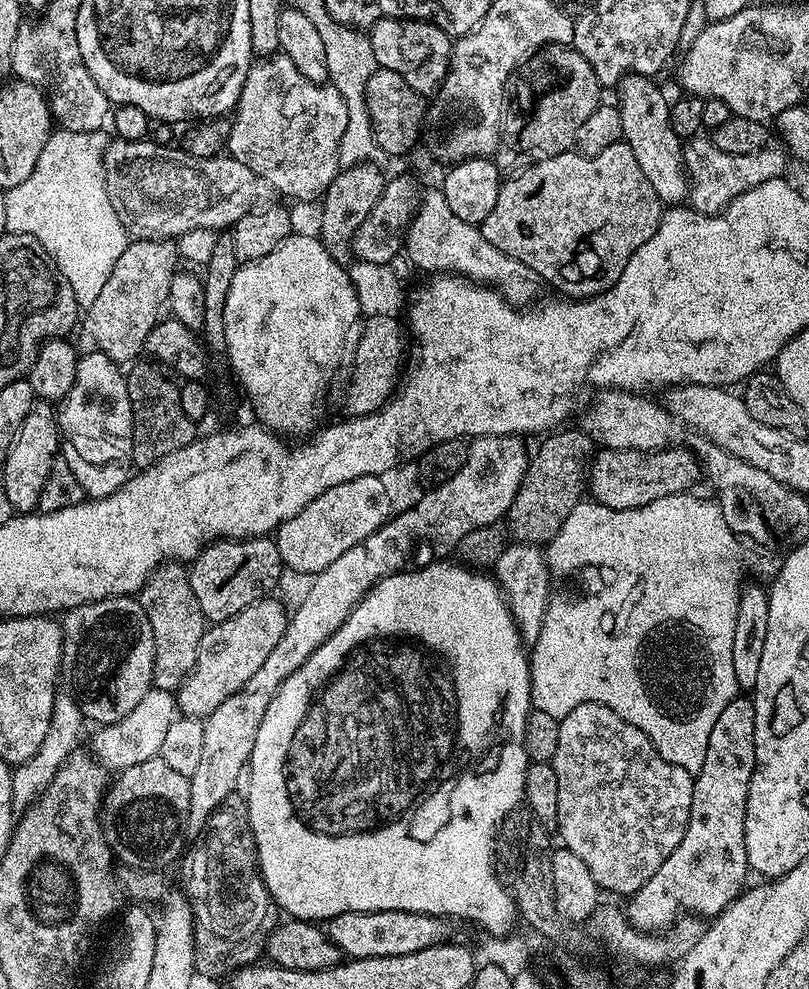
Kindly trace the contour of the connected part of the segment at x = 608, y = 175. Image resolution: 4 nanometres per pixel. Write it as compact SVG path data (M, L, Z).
M621 142L606 146L602 154L593 156L582 156L575 150L539 158L520 154L503 173L494 210L478 227L490 246L498 246L502 254L530 266L545 285L553 284L560 291L557 293L568 298L587 298L601 296L618 282L634 250L642 242L650 242L654 230L658 230L661 215L662 205L658 194L654 194L654 186L646 182L646 174L642 174L634 159L634 150Z

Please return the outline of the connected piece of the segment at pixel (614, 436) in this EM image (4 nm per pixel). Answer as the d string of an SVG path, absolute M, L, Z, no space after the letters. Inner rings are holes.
M610 388L599 393L596 404L592 404L578 421L579 427L604 448L634 448L657 452L660 448L671 448L681 443L680 435L686 429L675 416L671 416L663 403L647 400L647 395Z

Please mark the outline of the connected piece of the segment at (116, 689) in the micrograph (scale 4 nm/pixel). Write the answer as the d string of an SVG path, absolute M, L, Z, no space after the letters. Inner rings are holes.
M107 596L105 600L91 600L67 609L62 616L64 641L60 655L60 670L67 691L75 696L85 721L101 726L118 723L134 709L146 692L153 688L154 634L144 616L139 599L132 596Z

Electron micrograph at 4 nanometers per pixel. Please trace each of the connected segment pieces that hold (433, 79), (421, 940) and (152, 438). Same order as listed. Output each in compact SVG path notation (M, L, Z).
M385 18L372 25L368 36L370 46L374 46L374 58L377 65L386 70L394 70L394 74L402 74L406 82L421 97L428 98L435 93L444 81L448 72L448 63L452 61L453 37L438 26L425 20L411 18Z
M347 912L327 921L326 931L345 957L365 960L371 956L414 954L445 943L449 939L448 924L445 917L425 912Z
M133 363L129 367L133 368L127 369L126 372L128 393L132 403L132 462L137 469L156 464L162 458L166 458L166 454L186 446L198 436L197 425L182 410L177 381L172 381L173 377L161 371L155 363L140 363Z

